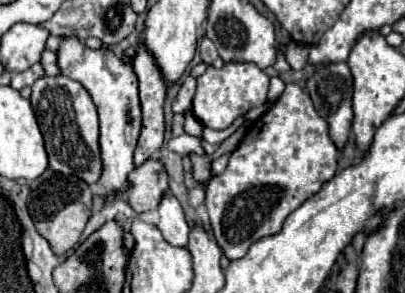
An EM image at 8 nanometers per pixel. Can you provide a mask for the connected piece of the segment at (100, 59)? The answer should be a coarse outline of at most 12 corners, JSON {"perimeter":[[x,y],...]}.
{"perimeter":[[64,37],[60,73],[90,93],[108,199],[128,187],[138,79],[110,49]]}

